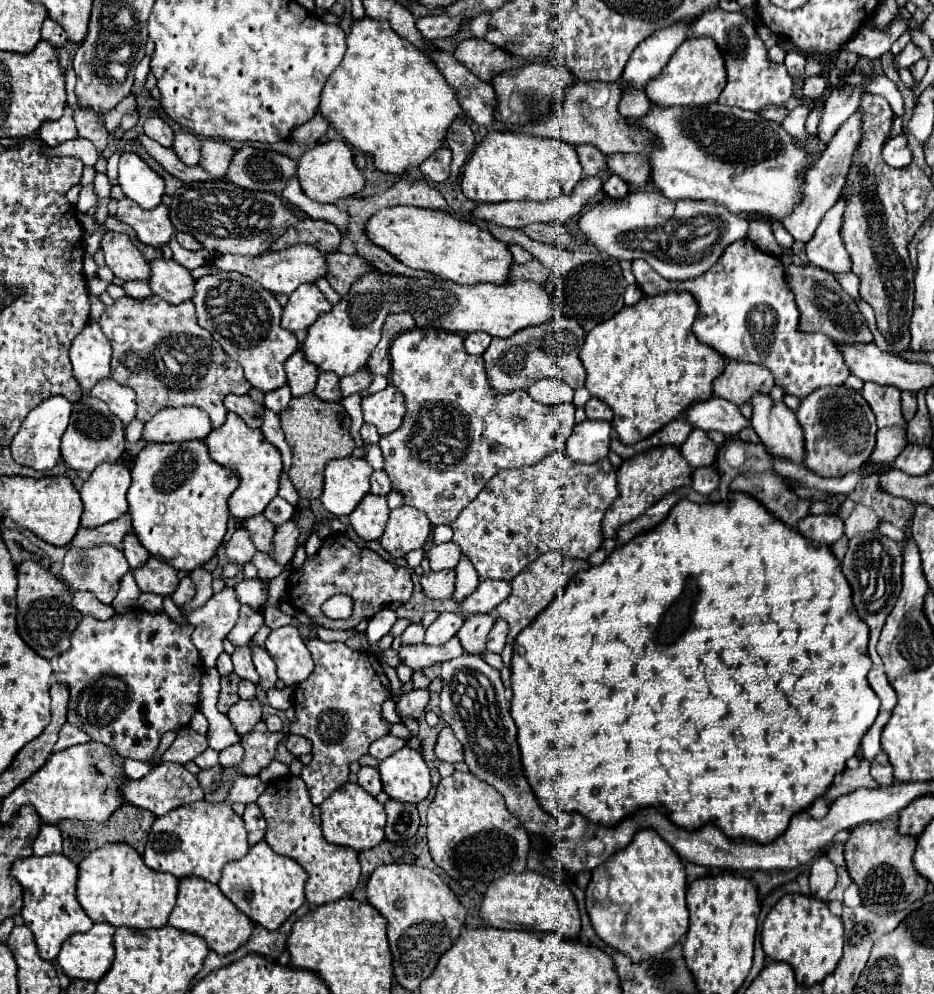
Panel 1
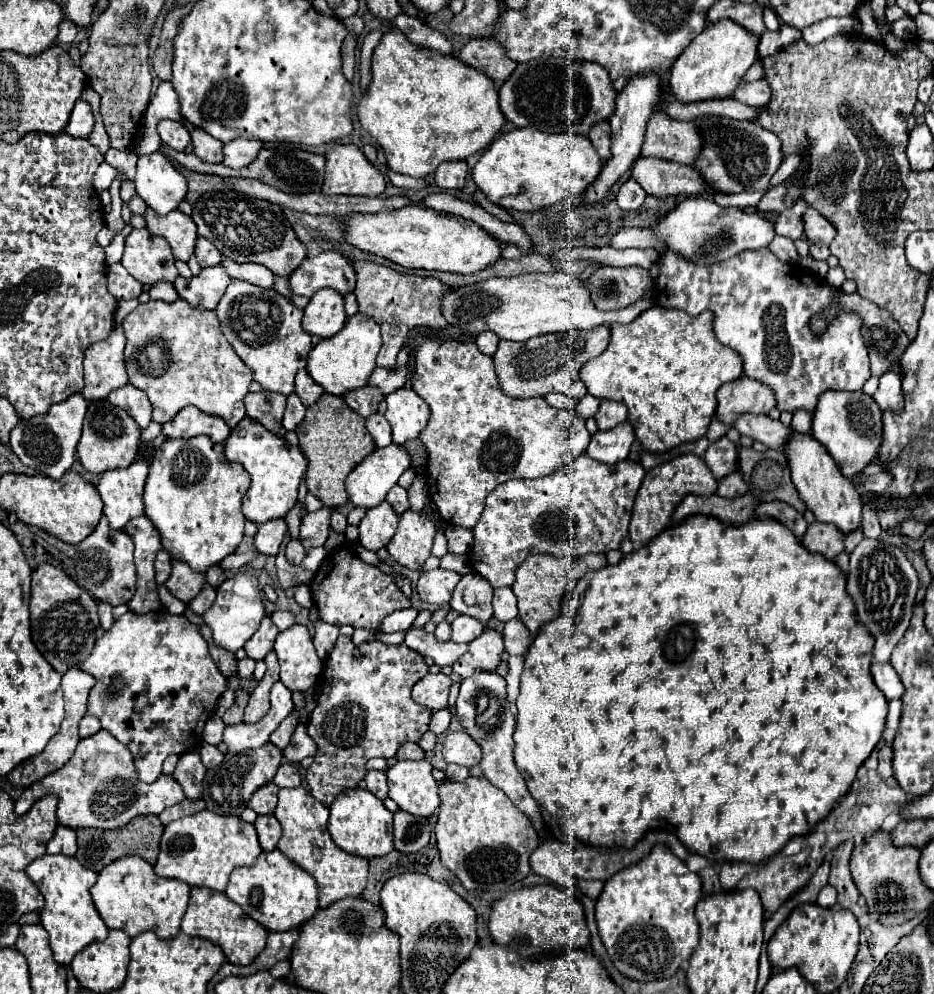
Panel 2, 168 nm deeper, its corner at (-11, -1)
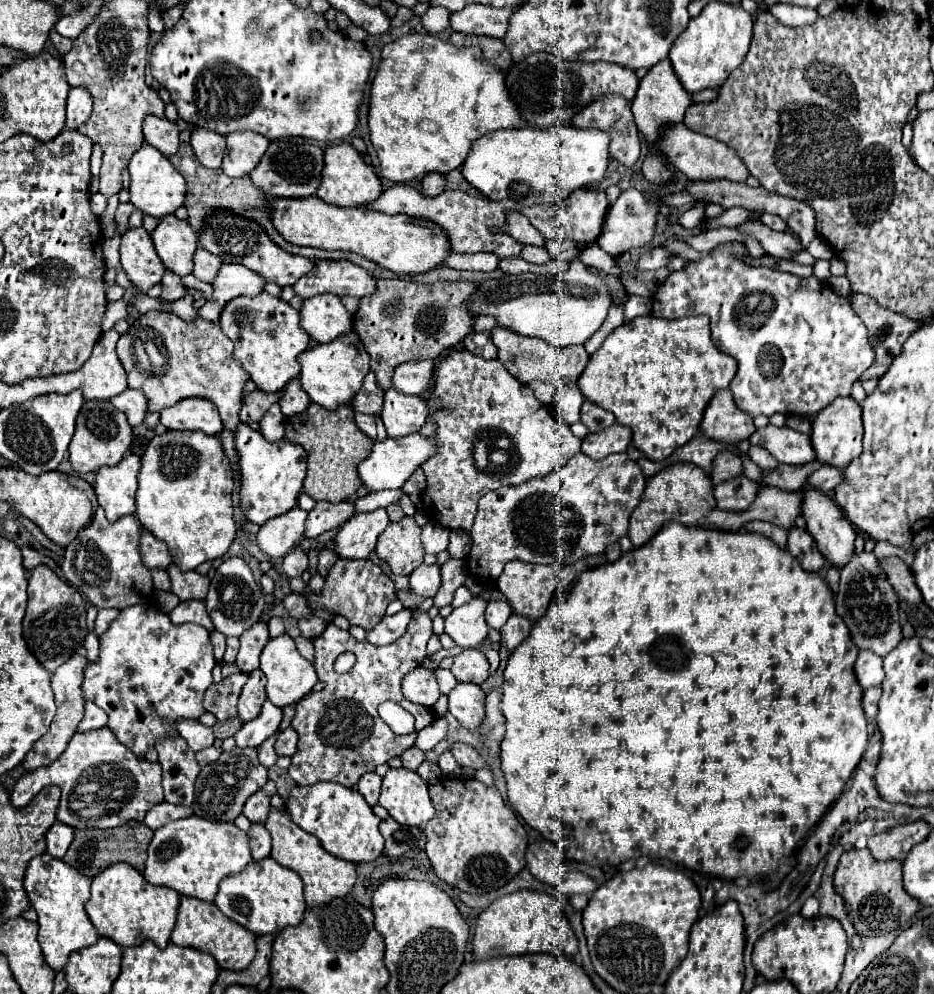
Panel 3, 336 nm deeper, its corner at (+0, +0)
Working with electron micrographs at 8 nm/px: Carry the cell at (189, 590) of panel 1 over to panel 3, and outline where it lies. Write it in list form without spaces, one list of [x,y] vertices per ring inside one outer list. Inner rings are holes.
[[[182,601],[178,603],[178,607],[174,607],[170,611],[170,619],[180,625],[180,623],[198,623],[202,627],[206,627],[210,633],[214,631],[212,619],[206,613],[206,605],[204,601]]]

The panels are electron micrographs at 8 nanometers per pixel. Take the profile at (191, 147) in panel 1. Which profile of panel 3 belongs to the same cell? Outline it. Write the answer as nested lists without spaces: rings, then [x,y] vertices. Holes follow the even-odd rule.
[[[194,129],[192,139],[190,139],[196,159],[204,165],[204,167],[220,167],[222,165],[222,157],[226,153],[226,137],[208,129]]]

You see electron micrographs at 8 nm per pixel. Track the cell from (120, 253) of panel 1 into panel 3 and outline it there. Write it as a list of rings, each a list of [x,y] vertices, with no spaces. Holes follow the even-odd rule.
[[[144,227],[128,229],[120,241],[120,263],[130,281],[146,293],[150,287],[162,281],[166,273],[164,263],[160,261],[154,243]]]

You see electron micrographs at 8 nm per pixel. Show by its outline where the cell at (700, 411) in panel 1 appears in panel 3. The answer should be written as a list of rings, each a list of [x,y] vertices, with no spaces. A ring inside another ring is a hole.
[[[768,425],[750,437],[752,445],[764,447],[774,459],[790,465],[804,465],[816,459],[810,435],[798,433],[790,427]]]

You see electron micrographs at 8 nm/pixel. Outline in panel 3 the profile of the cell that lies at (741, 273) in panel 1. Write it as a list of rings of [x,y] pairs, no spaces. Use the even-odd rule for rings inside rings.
[[[724,247],[710,257],[690,263],[682,271],[674,271],[666,283],[658,287],[652,301],[652,315],[662,319],[680,319],[700,313],[712,317],[714,345],[738,361],[738,373],[730,383],[730,391],[738,409],[750,417],[772,417],[774,413],[812,417],[836,397],[848,397],[852,383],[874,361],[866,327],[852,305],[848,305],[848,297],[836,295],[828,283],[816,277],[800,279],[792,273],[768,267],[750,267]]]

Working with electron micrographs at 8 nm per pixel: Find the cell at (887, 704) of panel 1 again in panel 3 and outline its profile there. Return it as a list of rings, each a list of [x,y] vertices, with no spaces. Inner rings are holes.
[[[860,651],[856,665],[854,665],[858,683],[862,685],[862,689],[880,685],[884,681],[884,669],[882,669],[882,659],[876,657],[876,653],[872,651]]]

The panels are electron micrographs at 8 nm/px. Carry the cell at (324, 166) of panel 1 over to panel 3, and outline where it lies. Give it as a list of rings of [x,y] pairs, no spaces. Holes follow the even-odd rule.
[[[338,143],[330,145],[326,149],[324,157],[324,171],[322,171],[322,183],[316,191],[320,199],[326,203],[338,205],[338,207],[358,207],[376,201],[376,197],[382,193],[382,183],[374,171],[372,165],[366,163],[366,159],[350,145],[350,143]]]

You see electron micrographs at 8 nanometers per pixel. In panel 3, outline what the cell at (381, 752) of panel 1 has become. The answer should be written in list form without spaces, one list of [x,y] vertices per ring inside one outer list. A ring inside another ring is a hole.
[[[410,747],[408,751],[404,751],[404,753],[402,753],[402,757],[400,757],[400,759],[402,759],[402,765],[404,765],[406,769],[416,771],[416,769],[420,767],[420,763],[424,761],[424,757],[426,757],[426,755],[424,755],[424,751],[420,751],[418,747]]]

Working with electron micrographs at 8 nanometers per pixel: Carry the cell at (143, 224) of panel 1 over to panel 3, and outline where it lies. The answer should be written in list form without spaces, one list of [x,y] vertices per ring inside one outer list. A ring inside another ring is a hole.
[[[174,215],[162,217],[152,233],[152,241],[166,269],[180,277],[192,273],[194,253],[198,249],[198,233],[188,221],[180,221]]]

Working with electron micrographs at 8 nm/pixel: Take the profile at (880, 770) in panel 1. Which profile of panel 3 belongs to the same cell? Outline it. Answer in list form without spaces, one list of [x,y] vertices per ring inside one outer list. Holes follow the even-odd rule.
[[[874,729],[872,737],[870,737],[870,741],[868,741],[864,759],[866,759],[866,761],[872,761],[872,763],[878,763],[878,757],[880,757],[880,731]]]

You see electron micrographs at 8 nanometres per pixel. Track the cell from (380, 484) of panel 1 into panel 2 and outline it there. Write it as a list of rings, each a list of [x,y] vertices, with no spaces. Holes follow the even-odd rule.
[[[395,484],[389,494],[387,494],[387,502],[393,506],[393,510],[397,514],[403,514],[407,508],[409,508],[409,502],[407,502],[407,492],[405,488],[401,488],[399,484]]]

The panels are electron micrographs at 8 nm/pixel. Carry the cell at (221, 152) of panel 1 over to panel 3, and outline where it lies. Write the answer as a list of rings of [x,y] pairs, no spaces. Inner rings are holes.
[[[236,131],[226,135],[226,155],[222,171],[230,177],[244,177],[260,163],[268,139],[252,131]]]

